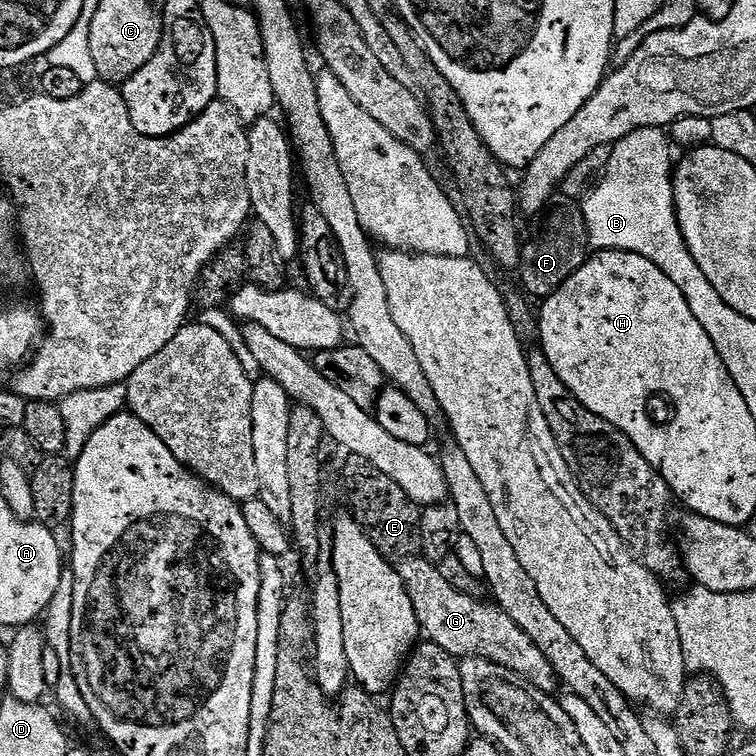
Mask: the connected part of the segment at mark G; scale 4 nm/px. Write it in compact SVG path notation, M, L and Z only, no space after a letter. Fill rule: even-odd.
M425 558L399 561L398 571L406 586L406 594L410 594L410 606L414 606L418 626L427 643L442 646L442 650L446 650L457 658L466 656L486 658L498 666L506 666L506 670L514 670L514 674L518 678L530 682L530 686L538 686L538 690L549 694L557 691L555 689L558 688L556 671L554 666L550 666L550 660L546 658L546 654L542 654L542 650L538 650L538 646L534 646L534 642L522 630L522 626L518 626L518 622L514 622L514 618L510 618L510 614L506 614L495 602L475 600L454 590L454 586L450 586L450 582L446 582L446 578L442 578L439 567Z

